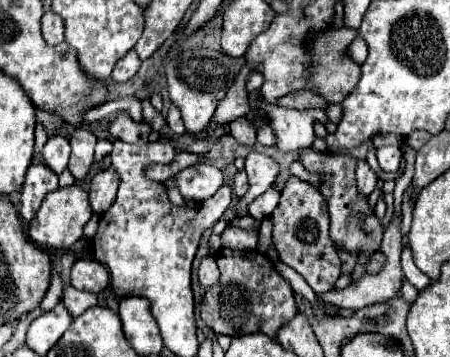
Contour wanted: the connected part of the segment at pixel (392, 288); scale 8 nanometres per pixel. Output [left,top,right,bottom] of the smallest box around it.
[320,221,404,311]

